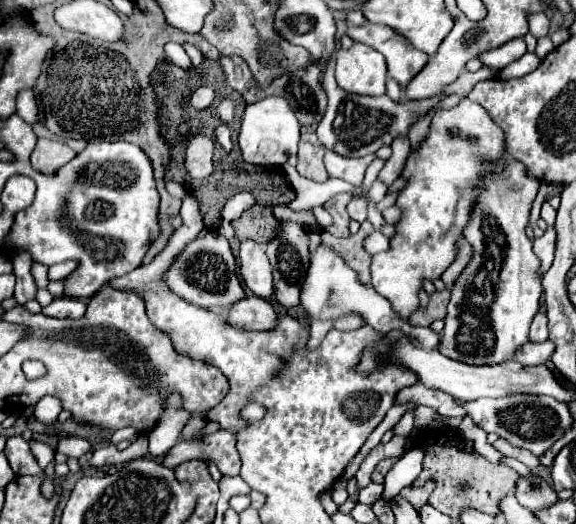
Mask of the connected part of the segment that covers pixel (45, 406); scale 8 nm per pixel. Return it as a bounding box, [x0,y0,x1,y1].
[35,395,61,423]

